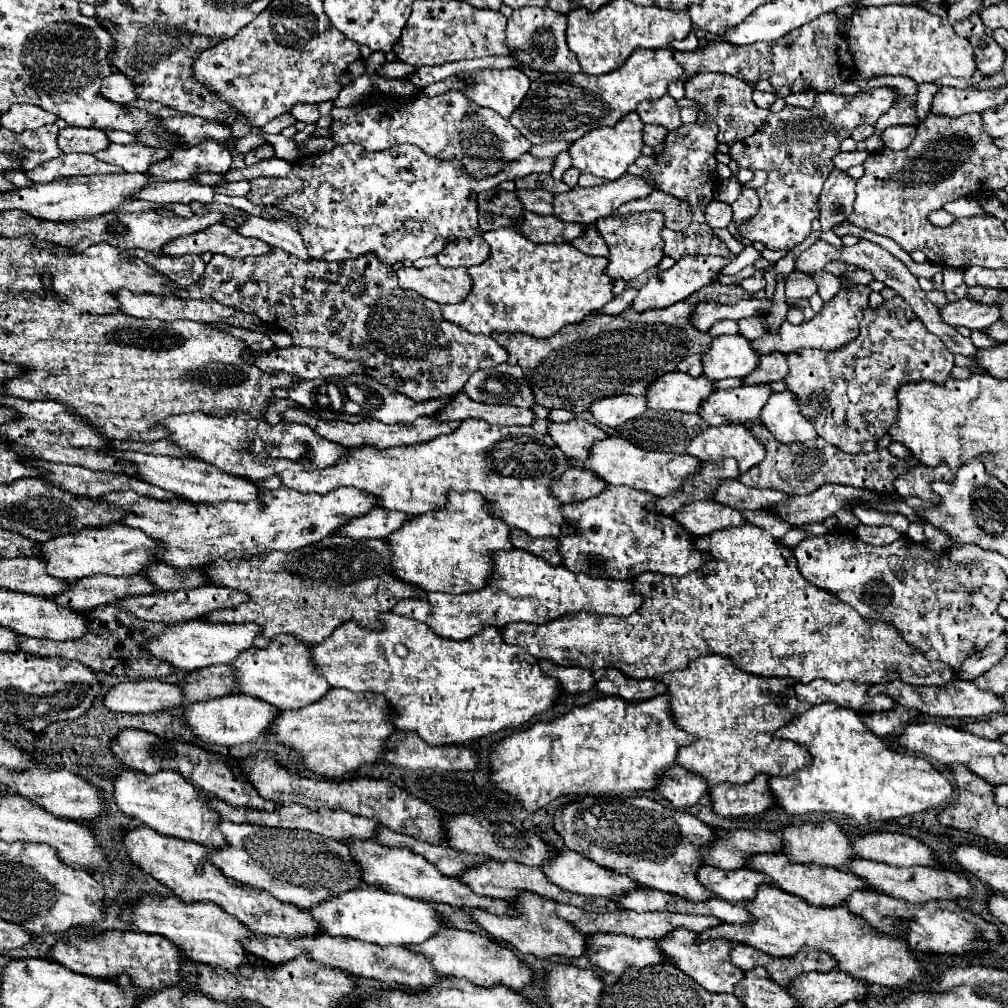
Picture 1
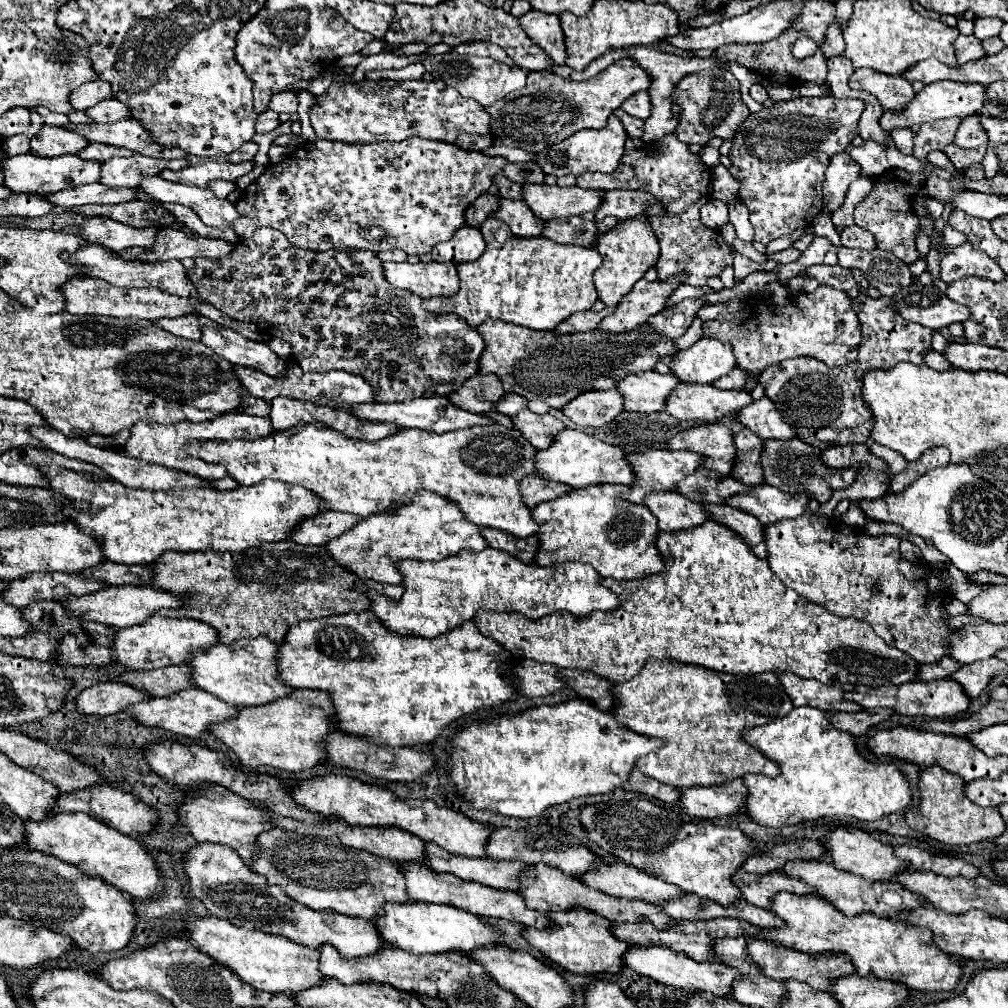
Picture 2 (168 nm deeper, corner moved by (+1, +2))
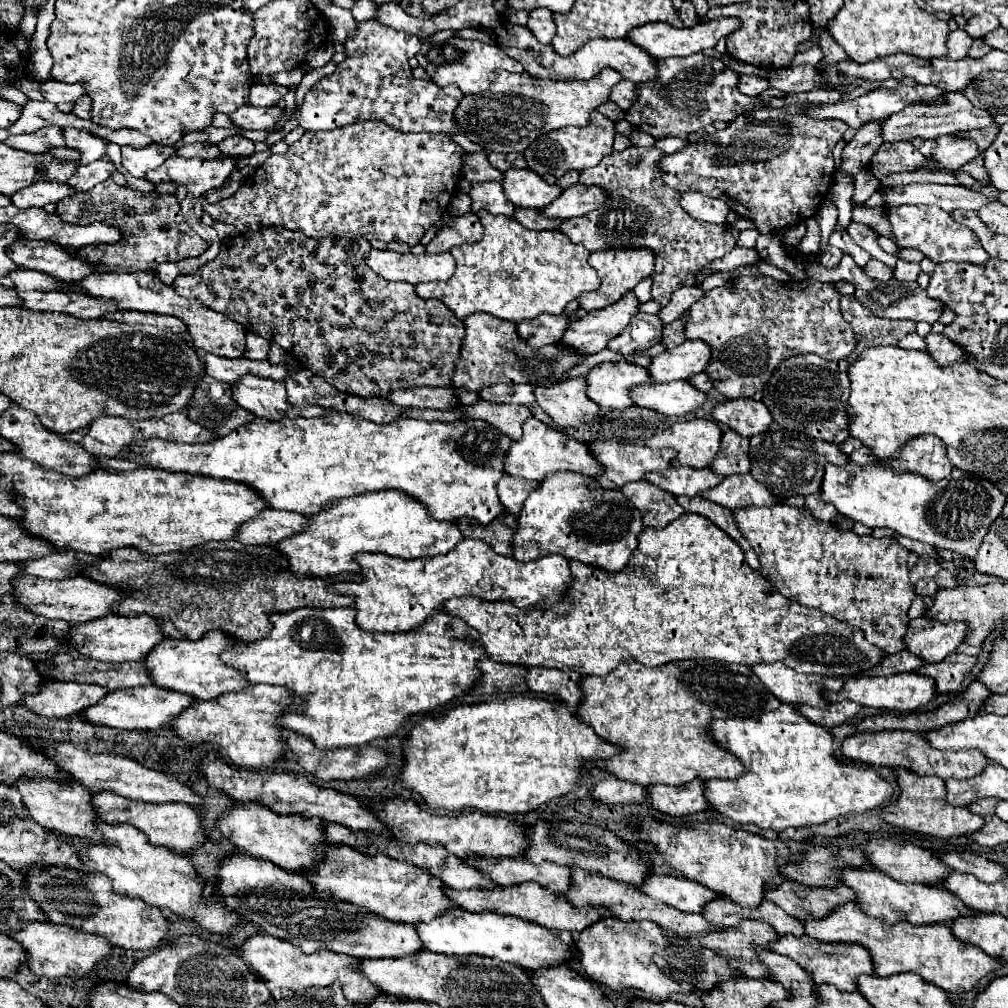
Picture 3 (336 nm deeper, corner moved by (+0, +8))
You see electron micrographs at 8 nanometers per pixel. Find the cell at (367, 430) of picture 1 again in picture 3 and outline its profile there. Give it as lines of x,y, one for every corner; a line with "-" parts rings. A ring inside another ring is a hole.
245,376
245,380
233,384
233,396
245,410
253,412
257,418
267,418
267,420
279,420
285,414
305,416
305,418
337,414
337,410
321,406
295,408
287,400
285,384
273,384
273,380
265,380
261,376

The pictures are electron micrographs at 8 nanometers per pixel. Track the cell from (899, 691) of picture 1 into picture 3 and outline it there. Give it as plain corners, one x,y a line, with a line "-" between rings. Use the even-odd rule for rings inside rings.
903,672
903,674
895,674
895,676
849,678
837,696
837,700
851,700
861,706
885,708
885,710
895,710
895,712
915,712
917,708
927,706
935,698
937,698
935,680
931,680
931,676
923,676
923,674
915,674
915,672

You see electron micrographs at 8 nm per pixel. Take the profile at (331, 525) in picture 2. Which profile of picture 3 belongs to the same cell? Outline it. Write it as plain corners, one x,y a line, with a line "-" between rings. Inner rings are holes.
269,510
241,526
237,540
243,544
277,544
293,534
301,532
309,524
311,516
287,510

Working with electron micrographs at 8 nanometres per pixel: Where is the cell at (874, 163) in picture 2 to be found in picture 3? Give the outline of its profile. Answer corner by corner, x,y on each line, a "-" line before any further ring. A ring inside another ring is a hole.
949,92
949,100
945,104
935,104
935,106
913,106
905,108
905,112
899,112
897,116
891,116
881,124
881,138
883,142
893,142
893,140
913,140
915,136
919,138
939,138
943,134
955,134
955,132
965,132
973,128
989,128
993,126
995,120
989,112
973,106
961,92

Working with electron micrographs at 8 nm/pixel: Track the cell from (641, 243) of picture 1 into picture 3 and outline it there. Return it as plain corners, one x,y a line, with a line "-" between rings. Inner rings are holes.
607,248
607,250
591,252
589,264
597,270
597,274
601,278
601,286
595,292
587,292
579,298
579,306
585,308
587,312
605,308
605,306
617,302
625,292
633,290
645,276
649,276
653,272
655,256
653,256
651,248

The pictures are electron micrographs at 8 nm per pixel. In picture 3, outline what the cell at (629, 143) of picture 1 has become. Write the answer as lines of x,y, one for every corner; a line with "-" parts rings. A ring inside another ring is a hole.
599,110
591,112
591,122
583,128
575,126
575,128
561,128
553,134
545,134
539,136
535,142
531,142
531,146
525,150
525,160
529,164
529,168
533,172
537,172
539,176
543,174
553,174
553,176
563,176
563,172
569,170
585,170
585,168
593,168
601,162
601,158
609,156
613,152
613,138
615,138
615,122
609,120
607,116
603,116

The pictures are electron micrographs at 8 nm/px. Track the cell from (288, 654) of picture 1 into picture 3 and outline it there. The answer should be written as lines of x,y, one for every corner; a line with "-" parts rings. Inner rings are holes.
221,630
207,632
199,640
167,638
161,644
157,644
157,648
153,648
153,652
145,658
145,664
149,668
153,684
191,694
197,700
211,700
229,692
241,692
243,688
251,686
251,682
245,680
245,676
235,666
227,666
221,658
221,654
235,644
239,642

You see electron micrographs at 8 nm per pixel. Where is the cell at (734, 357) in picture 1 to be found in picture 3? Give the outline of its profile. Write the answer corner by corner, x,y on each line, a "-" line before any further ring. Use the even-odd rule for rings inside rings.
685,340
681,346
665,350
655,356
649,366
649,374
655,382
689,380
691,376
705,372
711,362
711,346
703,340

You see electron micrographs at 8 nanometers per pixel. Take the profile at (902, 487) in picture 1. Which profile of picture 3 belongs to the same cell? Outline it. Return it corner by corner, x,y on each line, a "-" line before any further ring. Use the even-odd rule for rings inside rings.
931,434
917,436
901,450
901,456
891,460
893,472
911,472
927,480
941,480
953,470
945,444

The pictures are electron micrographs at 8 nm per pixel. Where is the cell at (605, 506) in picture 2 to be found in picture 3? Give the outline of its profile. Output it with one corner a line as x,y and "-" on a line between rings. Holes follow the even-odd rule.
557,472
549,476
549,480
543,480
539,490
533,490
529,498
523,504
523,510
519,514
519,526
517,536
513,536
515,546
515,560
539,560
547,554
561,554
569,560
581,560
585,564
593,564
597,568
603,568
607,572
621,572
633,550
637,548
637,536
643,532
643,516
633,508
633,504
619,492
619,490
603,490
603,488
591,488
591,478
575,472

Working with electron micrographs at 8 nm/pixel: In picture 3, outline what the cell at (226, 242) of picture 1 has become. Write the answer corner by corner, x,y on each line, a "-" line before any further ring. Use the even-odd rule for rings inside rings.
113,180
97,184
97,188
89,192
79,192
75,196
63,198
57,204
57,214
63,220
75,224
103,220
125,232
125,240
117,244
95,244
77,250
81,256
93,260
93,264
97,264
97,268
105,272
137,272
137,268
149,270
157,268
163,262
177,262
183,258
201,256
209,248
209,244
201,236
197,236
183,219
180,204
174,195
157,192
143,194
131,188
117,186

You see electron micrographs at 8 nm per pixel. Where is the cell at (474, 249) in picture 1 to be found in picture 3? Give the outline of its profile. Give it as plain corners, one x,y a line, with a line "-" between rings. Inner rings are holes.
469,214
469,216
457,216
451,218
437,234
435,238
427,244
427,252
431,254
441,254
441,252
449,252
455,246
461,244
475,244
483,238
483,228
481,222
477,218
477,214

